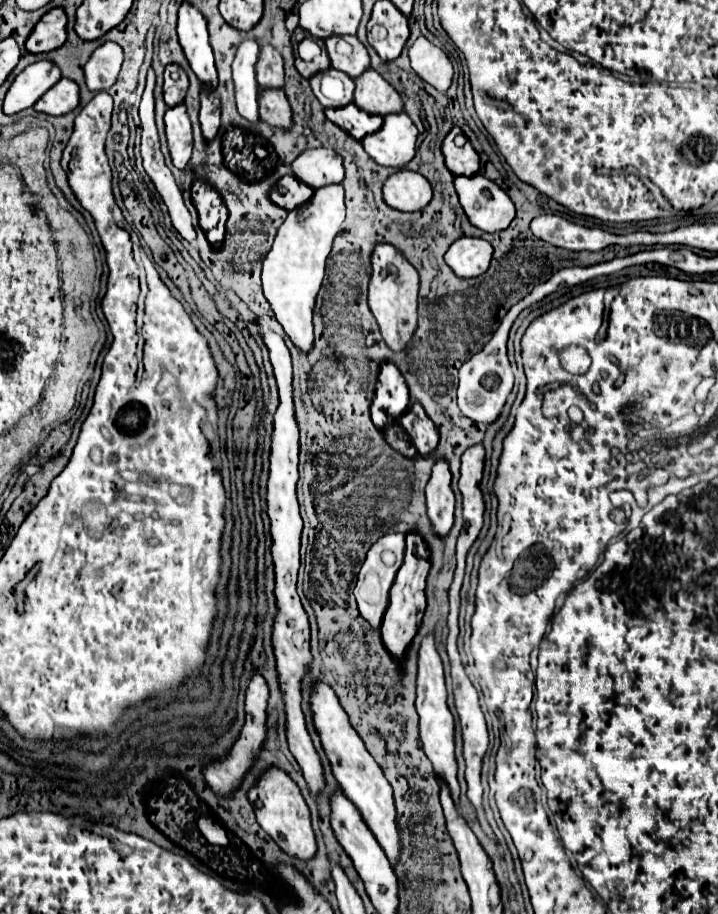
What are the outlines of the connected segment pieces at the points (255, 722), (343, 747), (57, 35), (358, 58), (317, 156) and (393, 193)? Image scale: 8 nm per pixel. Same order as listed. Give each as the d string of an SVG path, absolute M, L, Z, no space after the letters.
M256 673L252 677L250 685L248 685L248 691L246 691L246 725L240 733L240 739L236 741L236 745L232 747L228 757L224 757L222 761L212 763L204 769L206 781L218 797L224 797L224 799L232 797L240 789L244 777L250 773L250 769L254 765L254 759L258 759L258 755L262 753L266 733L268 733L268 711L266 709L268 709L268 685L266 685L264 677Z
M318 681L316 689L312 693L312 711L314 711L314 727L320 733L320 739L322 739L324 751L332 763L332 773L334 773L336 781L340 783L344 795L360 811L364 823L368 825L368 829L372 831L372 835L376 837L380 847L384 849L390 865L396 867L400 863L404 847L402 847L400 829L398 829L398 811L396 811L396 803L394 803L392 787L388 785L388 779L384 777L380 765L376 765L372 755L366 751L364 741L352 729L348 715L344 713L344 709L338 703L338 697L324 681Z
M54 7L38 21L34 31L30 33L30 37L26 41L26 49L30 53L46 53L46 51L52 51L52 49L64 45L66 23L68 23L66 11L62 7Z
M328 37L326 39L326 51L330 55L330 63L334 69L338 71L344 71L348 73L348 77L356 79L360 77L366 69L370 69L370 57L368 57L368 51L366 47L358 41L358 37L344 37L352 47L354 47L354 53L350 57L342 57L336 53L336 37Z
M306 149L294 159L292 169L300 181L314 189L338 185L346 175L342 157L332 149Z
M402 169L386 179L384 201L400 211L420 211L432 201L432 187L424 175Z

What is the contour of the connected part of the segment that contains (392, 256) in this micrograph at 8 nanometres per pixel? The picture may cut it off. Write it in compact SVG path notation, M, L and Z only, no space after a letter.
M376 245L372 253L372 277L368 291L368 305L380 325L380 333L386 345L398 353L412 341L418 327L418 271L392 245Z

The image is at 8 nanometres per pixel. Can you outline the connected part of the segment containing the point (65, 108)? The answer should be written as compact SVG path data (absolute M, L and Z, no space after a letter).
M62 77L56 85L52 85L52 89L48 89L48 93L44 93L44 97L40 97L40 101L36 101L34 107L46 115L66 115L74 111L78 103L80 89L76 81L68 81L66 77Z

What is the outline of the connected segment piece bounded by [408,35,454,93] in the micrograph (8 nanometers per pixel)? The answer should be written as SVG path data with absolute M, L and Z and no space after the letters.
M420 35L414 45L408 49L410 61L412 61L412 69L432 87L436 87L438 91L446 91L450 87L452 81L452 63L448 59L448 55L432 45L424 35Z

